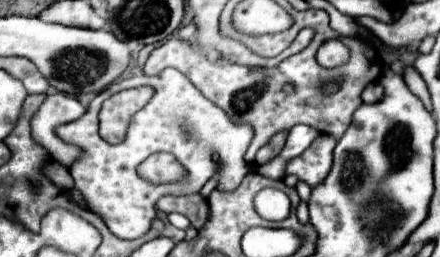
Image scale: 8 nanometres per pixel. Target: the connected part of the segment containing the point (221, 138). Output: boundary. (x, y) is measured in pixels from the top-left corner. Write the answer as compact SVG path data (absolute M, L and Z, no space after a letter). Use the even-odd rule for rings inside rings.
M168 68L160 76L132 76L122 82L110 84L106 90L102 90L90 104L88 112L70 124L64 124L56 130L60 138L64 138L70 144L76 144L84 150L82 158L70 168L70 174L74 178L74 186L80 186L80 194L88 196L88 208L94 212L102 212L104 224L110 228L120 239L133 240L144 236L150 230L150 222L156 218L156 200L166 194L192 194L198 192L218 170L218 164L212 160L212 154L218 152L222 168L220 168L220 190L234 190L242 178L248 174L248 164L244 160L246 148L252 142L252 128L244 124L234 124L222 108L216 104L210 104L196 88L182 76L178 70ZM138 86L150 86L154 88L154 96L150 102L138 110L130 122L126 140L118 146L108 144L98 134L98 112L106 98L112 94L126 90L126 88L138 88ZM156 152L170 152L174 158L184 166L186 176L182 180L174 180L168 184L152 184L138 174L138 166L142 160L146 160L150 154Z

